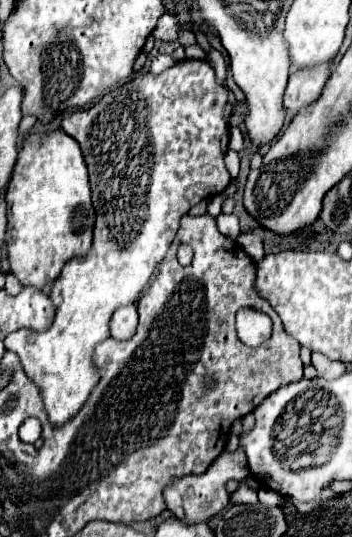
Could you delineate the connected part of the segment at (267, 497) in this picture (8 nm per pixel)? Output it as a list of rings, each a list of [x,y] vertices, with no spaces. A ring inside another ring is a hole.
[[[260,489],[258,497],[260,497],[260,503],[266,507],[274,507],[280,503],[280,495],[276,491],[270,491],[270,489]]]

